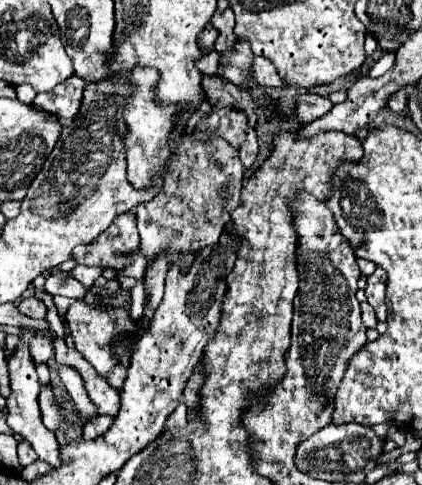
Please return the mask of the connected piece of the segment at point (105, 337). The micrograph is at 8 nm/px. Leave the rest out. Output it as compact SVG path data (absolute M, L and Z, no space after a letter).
M75 299L75 303L69 307L65 321L67 327L71 331L71 337L75 341L75 349L95 367L97 375L105 377L105 371L109 371L109 367L113 367L113 343L125 337L125 335L135 335L135 343L139 339L139 331L135 323L129 317L131 302L125 308L111 309L111 307L103 307L99 303L85 303L83 299Z

